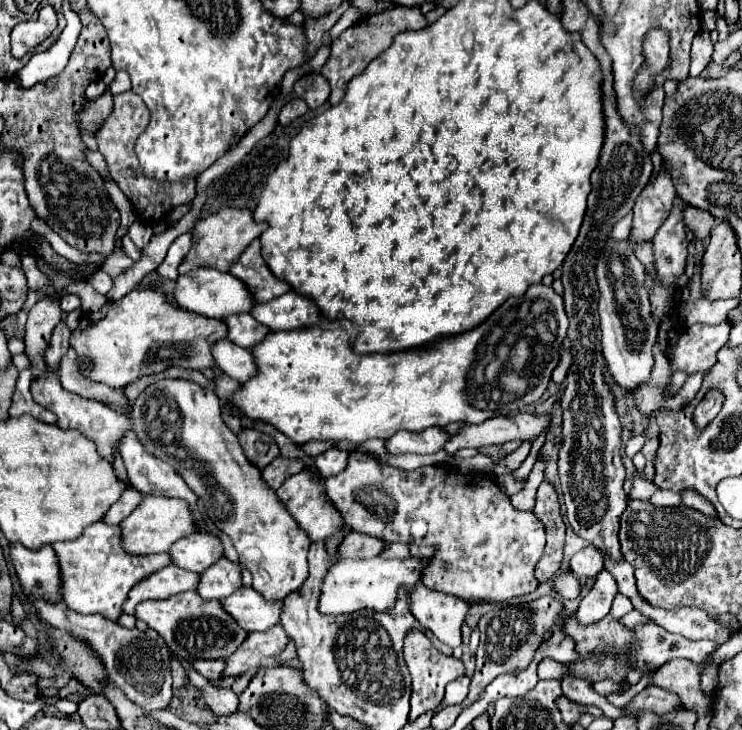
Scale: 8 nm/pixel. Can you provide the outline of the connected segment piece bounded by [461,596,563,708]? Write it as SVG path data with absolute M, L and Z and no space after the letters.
M543 596L523 604L497 604L491 612L481 616L481 644L477 648L477 668L471 680L469 696L465 698L465 702L461 702L461 708L473 704L487 688L487 684L491 684L499 674L527 668L527 664L531 664L531 658L535 656L535 650L539 650L545 636L553 632L553 626L561 620L561 616L563 604L555 596Z

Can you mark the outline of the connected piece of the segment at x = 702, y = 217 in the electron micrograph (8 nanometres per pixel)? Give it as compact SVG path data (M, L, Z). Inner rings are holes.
M689 206L685 210L685 224L695 232L697 238L707 238L711 234L711 228L715 224L715 218L711 218L711 214L707 214L705 210L699 210L695 206Z

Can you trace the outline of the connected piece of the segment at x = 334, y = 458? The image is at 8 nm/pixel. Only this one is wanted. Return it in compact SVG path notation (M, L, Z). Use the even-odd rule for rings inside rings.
M331 448L315 458L315 466L323 478L329 478L331 474L339 474L343 466L347 466L347 452L339 448Z

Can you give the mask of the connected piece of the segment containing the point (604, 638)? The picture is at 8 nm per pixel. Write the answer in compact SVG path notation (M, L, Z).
M605 616L603 620L595 622L595 624L589 624L589 626L579 626L575 618L567 618L565 624L563 624L565 632L577 642L577 650L579 650L579 660L573 662L569 668L569 672L577 678L585 678L587 682L595 684L599 680L625 680L627 672L631 670L627 666L627 662L623 662L623 658L615 658L617 650L623 646L627 646L627 642L631 642L631 630L627 626L623 626L619 620L615 620L613 616Z

